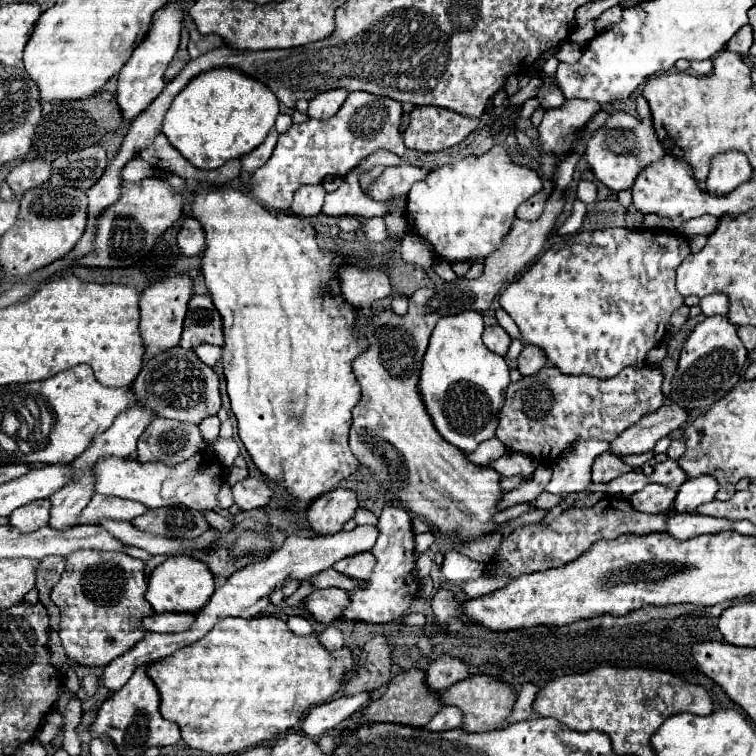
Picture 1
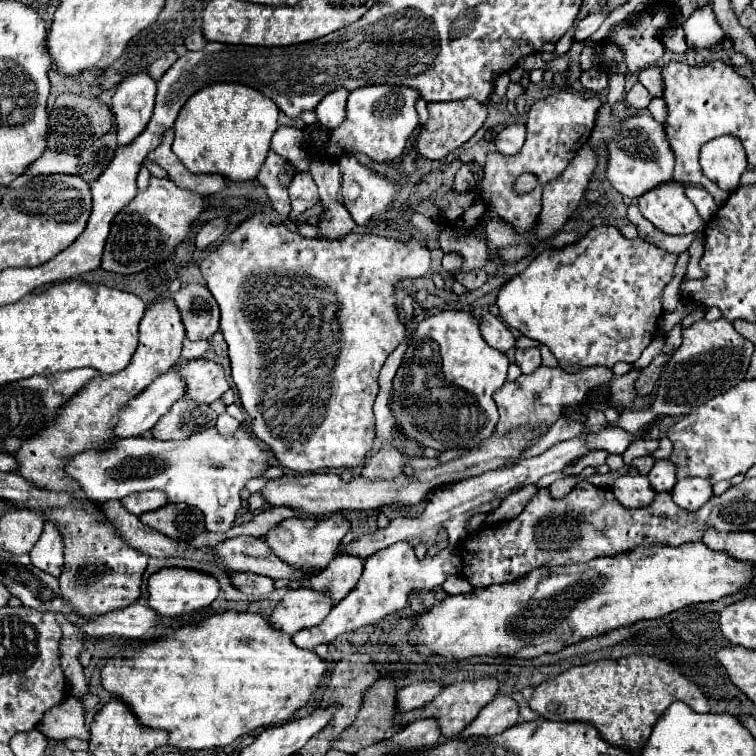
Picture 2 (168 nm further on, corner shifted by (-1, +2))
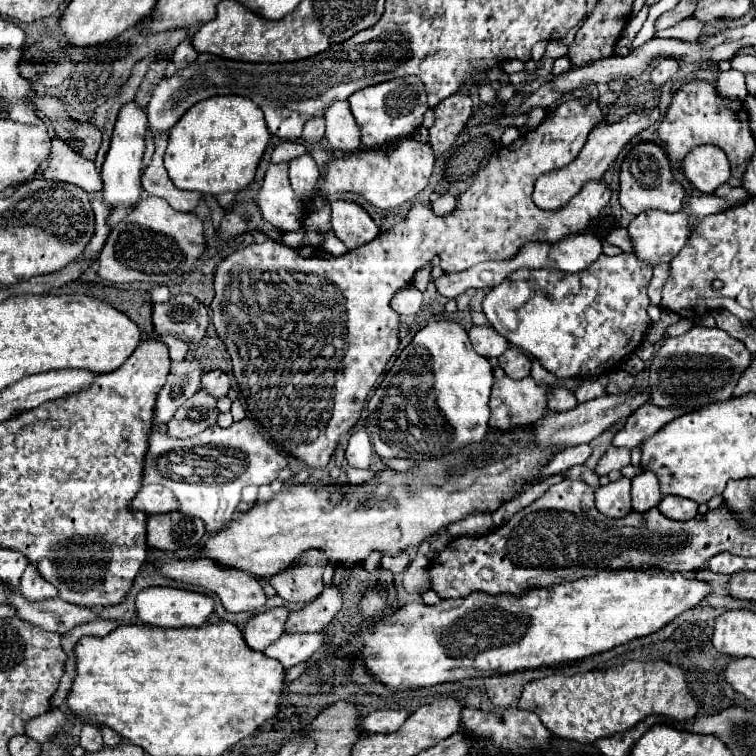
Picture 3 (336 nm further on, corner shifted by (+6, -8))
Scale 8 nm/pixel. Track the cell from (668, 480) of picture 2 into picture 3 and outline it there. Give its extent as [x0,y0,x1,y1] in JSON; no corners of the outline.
[631,471,663,511]

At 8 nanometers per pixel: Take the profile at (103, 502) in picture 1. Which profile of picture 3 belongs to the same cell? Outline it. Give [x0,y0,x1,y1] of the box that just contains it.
[133,485,177,515]

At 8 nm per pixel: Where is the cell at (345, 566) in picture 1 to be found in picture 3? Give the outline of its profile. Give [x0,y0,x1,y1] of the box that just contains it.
[285,585,343,633]

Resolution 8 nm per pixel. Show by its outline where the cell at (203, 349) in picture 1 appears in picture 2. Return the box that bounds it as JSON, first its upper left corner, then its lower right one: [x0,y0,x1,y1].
[182,341,210,359]

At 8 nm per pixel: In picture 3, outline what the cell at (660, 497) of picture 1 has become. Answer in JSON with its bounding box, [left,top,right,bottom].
[595,479,631,519]

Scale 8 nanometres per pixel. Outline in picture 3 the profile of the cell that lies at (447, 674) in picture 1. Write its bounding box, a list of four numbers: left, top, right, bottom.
[359,709,409,735]

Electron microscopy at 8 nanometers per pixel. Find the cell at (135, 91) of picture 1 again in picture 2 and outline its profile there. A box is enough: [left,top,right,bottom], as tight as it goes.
[112,69,156,145]

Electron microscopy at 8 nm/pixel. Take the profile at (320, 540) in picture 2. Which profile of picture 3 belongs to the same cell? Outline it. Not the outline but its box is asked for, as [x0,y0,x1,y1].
[269,551,325,603]

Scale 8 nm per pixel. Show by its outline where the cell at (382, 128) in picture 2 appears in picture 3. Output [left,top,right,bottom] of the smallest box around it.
[349,75,429,149]

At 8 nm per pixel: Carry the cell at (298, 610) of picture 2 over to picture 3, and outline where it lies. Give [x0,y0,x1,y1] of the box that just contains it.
[241,607,289,651]

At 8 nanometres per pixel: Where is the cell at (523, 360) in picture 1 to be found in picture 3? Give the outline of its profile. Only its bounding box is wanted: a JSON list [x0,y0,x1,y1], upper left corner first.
[499,347,531,379]

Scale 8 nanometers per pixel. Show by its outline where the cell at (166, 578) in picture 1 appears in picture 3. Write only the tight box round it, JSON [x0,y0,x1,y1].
[135,587,213,627]

